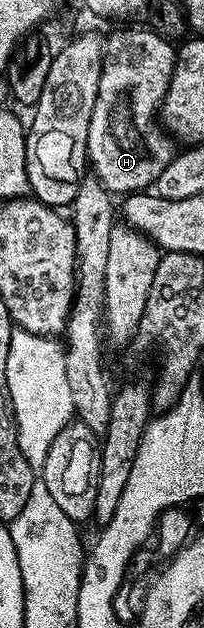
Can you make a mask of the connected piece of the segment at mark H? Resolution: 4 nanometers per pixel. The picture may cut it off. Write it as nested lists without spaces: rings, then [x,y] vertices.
[[[117,29],[110,37],[108,35],[104,38],[102,74],[99,75],[98,98],[95,99],[91,114],[86,147],[92,176],[114,195],[148,190],[159,179],[159,175],[163,175],[163,167],[167,167],[167,163],[171,163],[175,156],[174,138],[166,132],[159,120],[161,105],[171,83],[175,49],[168,45],[169,41],[160,32],[157,33],[149,29]]]

